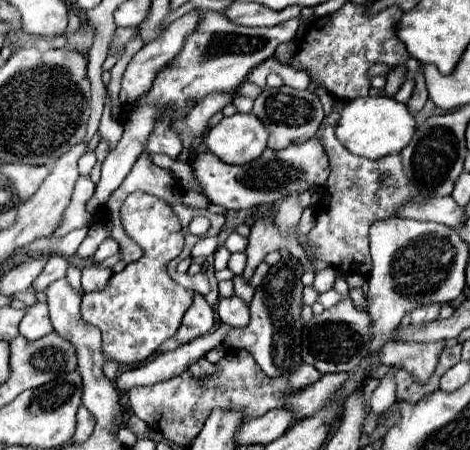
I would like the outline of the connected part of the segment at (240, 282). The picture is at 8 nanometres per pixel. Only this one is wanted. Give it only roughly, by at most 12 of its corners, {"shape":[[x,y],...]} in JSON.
{"shape":[[235,276],[235,294],[245,302],[253,298],[255,288],[245,276]]}

